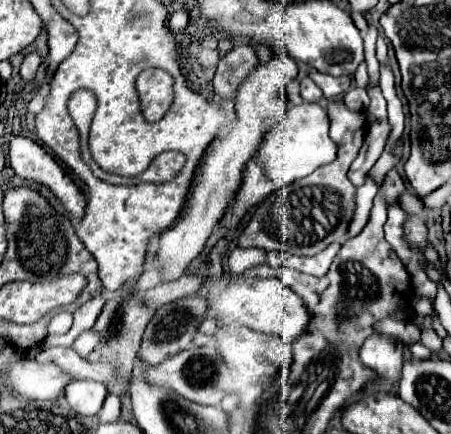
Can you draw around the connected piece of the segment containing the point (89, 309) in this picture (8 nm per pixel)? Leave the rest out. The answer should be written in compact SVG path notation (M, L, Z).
M101 288L89 302L85 302L81 308L77 308L77 310L73 312L73 316L75 316L73 328L71 328L65 336L59 336L59 338L47 338L47 340L43 342L43 346L49 346L49 344L69 346L69 344L73 342L73 338L77 338L81 332L89 330L89 328L95 324L95 320L97 320L97 316L101 314L103 306L105 306L105 290Z

